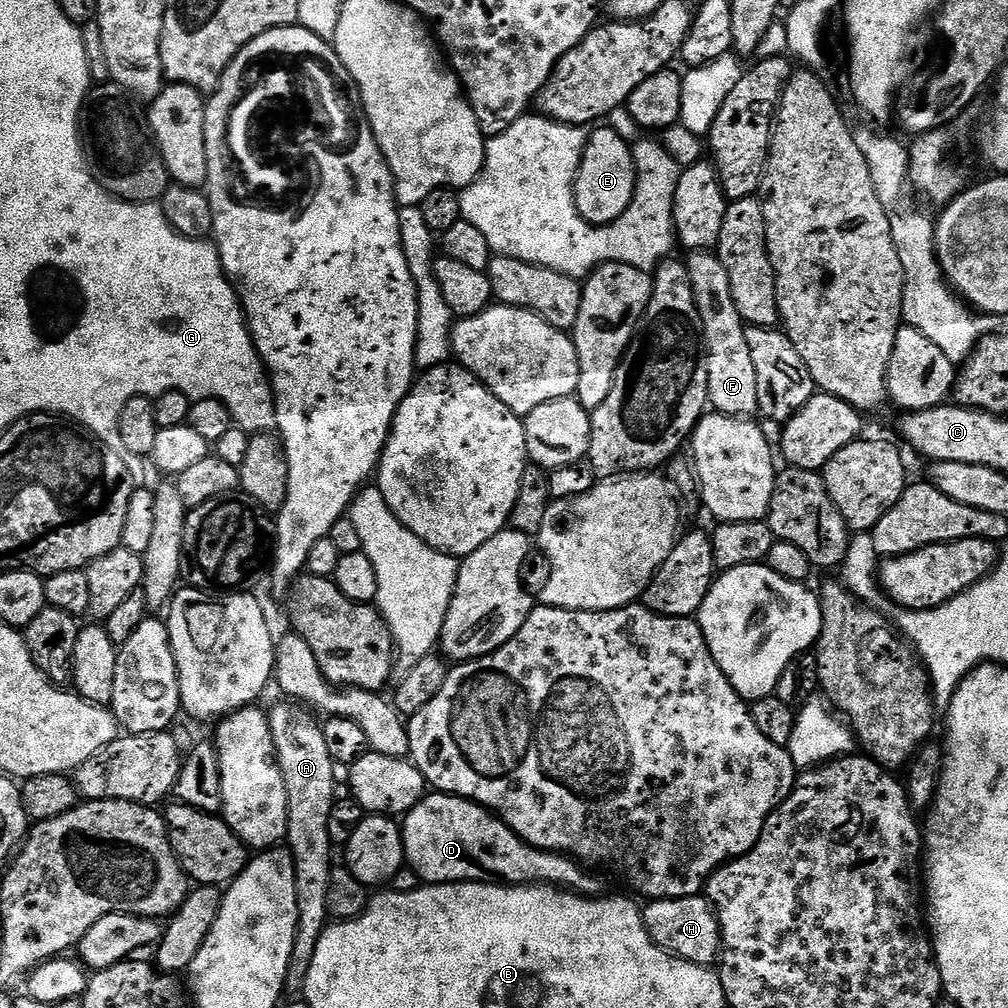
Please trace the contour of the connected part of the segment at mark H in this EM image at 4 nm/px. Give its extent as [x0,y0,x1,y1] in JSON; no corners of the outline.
[642,895,721,968]

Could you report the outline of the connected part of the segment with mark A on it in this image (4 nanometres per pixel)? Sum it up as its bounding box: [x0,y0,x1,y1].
[268,702,337,993]

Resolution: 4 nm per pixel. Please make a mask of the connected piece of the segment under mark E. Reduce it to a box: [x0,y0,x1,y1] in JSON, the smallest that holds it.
[576,126,636,226]

